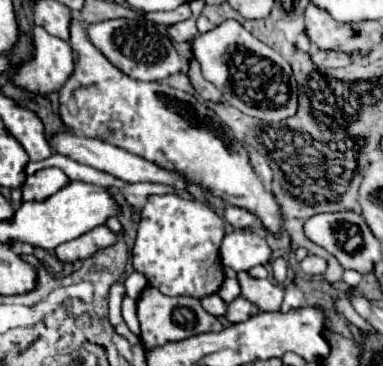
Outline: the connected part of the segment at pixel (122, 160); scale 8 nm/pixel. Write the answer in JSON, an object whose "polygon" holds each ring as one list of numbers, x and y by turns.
{"polygon":[[56,133,50,141,50,145,54,147,56,153,60,155,66,155,78,163,84,163,84,165,90,165,94,169,100,169,100,171,106,171,118,179,124,179,124,181,130,181,130,183,138,183,138,181,150,181,150,183,168,183,168,185,174,185,178,189,184,189,186,187,186,181,184,177,180,177,178,173,172,173,172,171,166,171,166,169,160,169,156,167,154,163,134,155,134,153,128,153,128,151,122,151,120,147,114,147,110,143,104,143,100,139,88,139,88,137,82,137,82,135,66,135,66,133]]}

